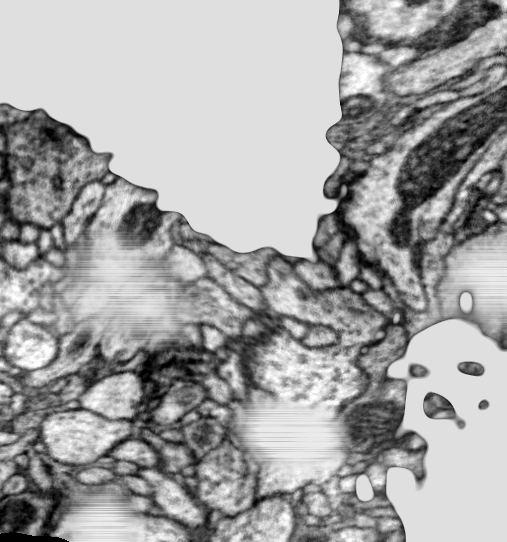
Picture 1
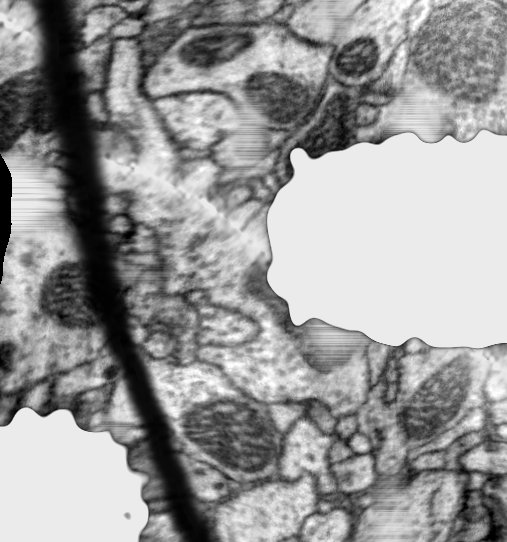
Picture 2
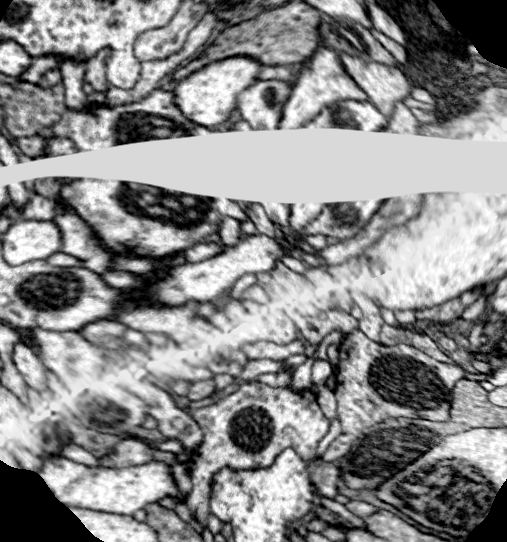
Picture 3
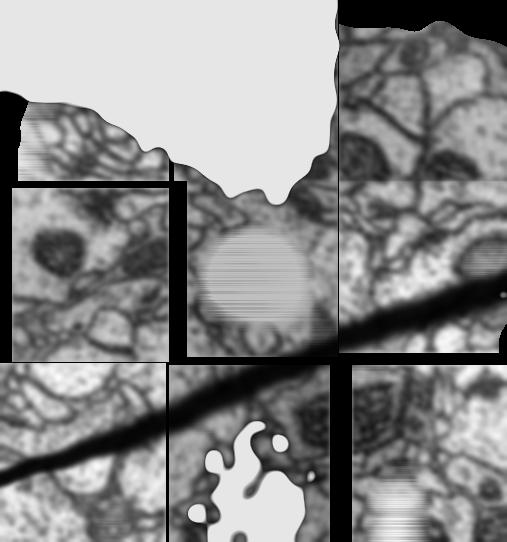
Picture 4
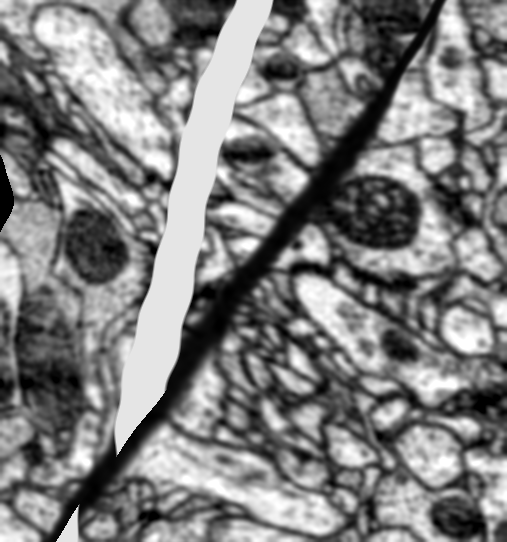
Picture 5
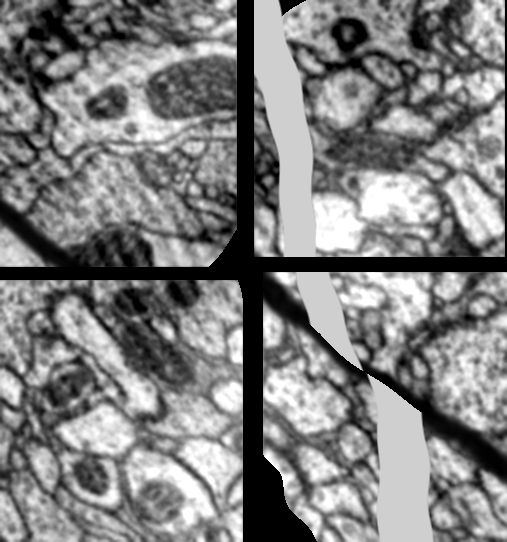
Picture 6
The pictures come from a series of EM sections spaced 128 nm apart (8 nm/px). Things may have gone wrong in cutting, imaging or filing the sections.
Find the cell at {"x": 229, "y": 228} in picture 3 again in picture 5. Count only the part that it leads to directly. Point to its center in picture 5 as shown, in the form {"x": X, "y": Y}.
{"x": 308, "y": 248}

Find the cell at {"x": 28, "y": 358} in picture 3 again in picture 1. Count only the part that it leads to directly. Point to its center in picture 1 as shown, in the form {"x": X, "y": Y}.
{"x": 118, "y": 395}

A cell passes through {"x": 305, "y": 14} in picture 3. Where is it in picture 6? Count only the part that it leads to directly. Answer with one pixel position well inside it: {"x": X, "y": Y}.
{"x": 186, "y": 415}

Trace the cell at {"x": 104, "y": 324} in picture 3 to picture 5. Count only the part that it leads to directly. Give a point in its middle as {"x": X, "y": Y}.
{"x": 340, "y": 361}

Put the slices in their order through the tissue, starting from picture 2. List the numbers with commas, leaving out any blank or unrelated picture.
2, 4, 6, 1, 5, 3

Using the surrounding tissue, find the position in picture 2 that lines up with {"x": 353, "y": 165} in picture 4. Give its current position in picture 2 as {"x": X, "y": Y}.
{"x": 275, "y": 112}

